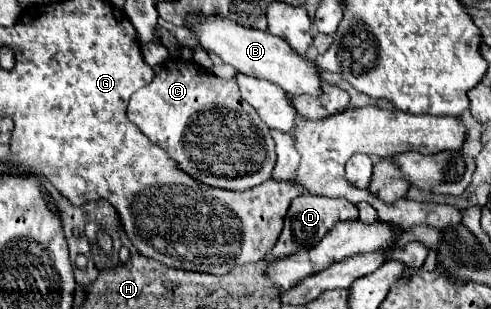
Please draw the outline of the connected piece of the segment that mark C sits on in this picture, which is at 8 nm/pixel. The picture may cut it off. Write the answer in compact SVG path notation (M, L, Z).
M169 61L157 71L155 79L147 87L131 95L127 115L153 143L167 151L167 155L177 163L181 171L185 171L199 183L243 193L245 189L251 189L271 179L277 157L273 137L269 135L267 125L259 121L255 109L251 109L251 105L247 105L239 97L239 89L235 89L235 79L221 81L197 67L195 63Z

